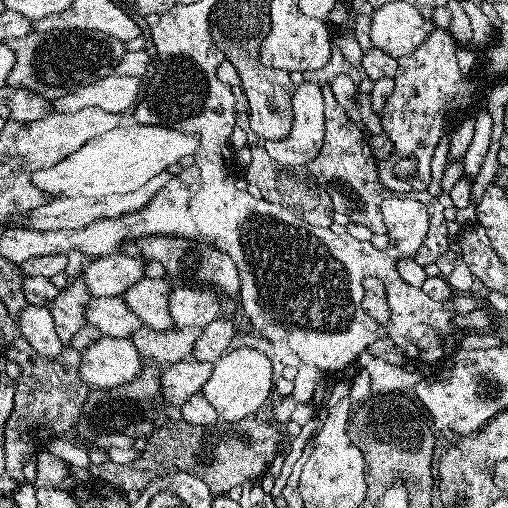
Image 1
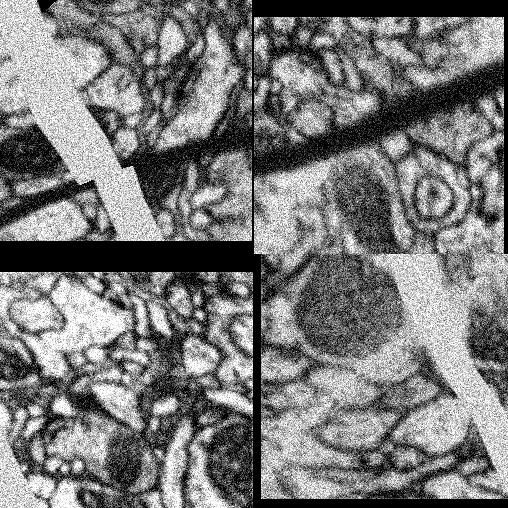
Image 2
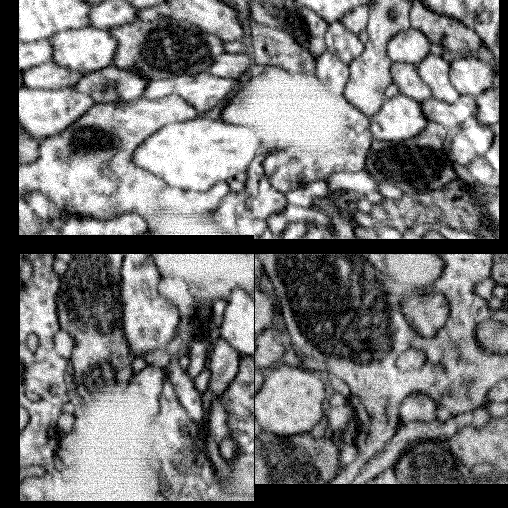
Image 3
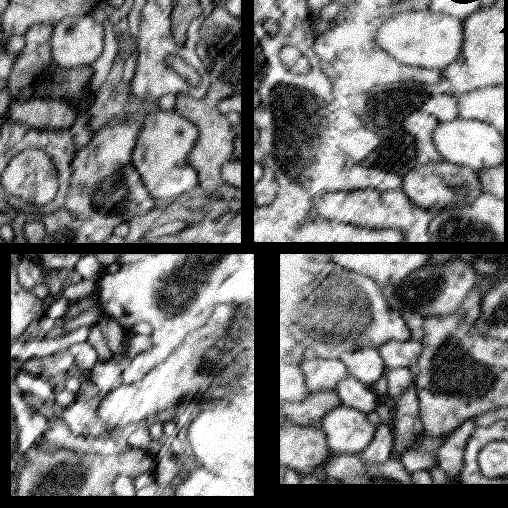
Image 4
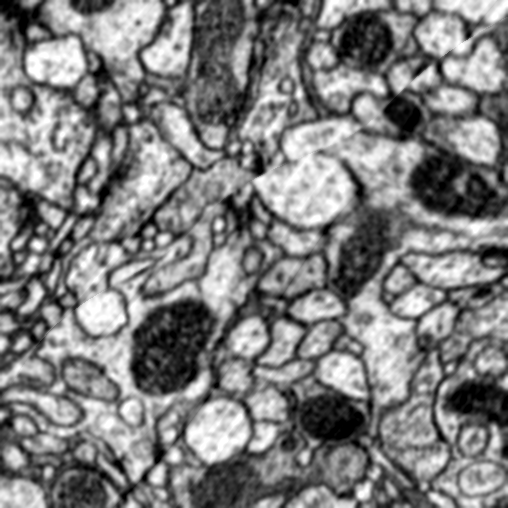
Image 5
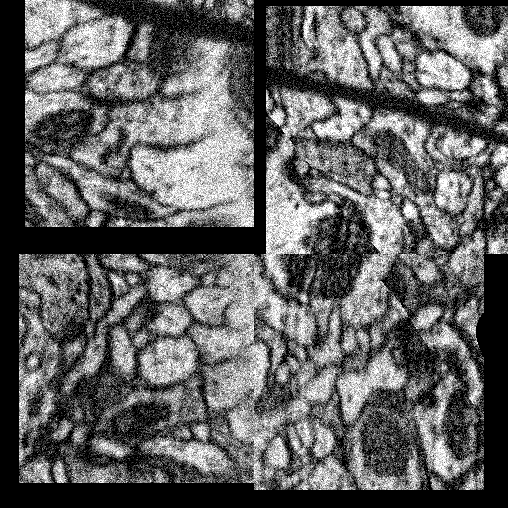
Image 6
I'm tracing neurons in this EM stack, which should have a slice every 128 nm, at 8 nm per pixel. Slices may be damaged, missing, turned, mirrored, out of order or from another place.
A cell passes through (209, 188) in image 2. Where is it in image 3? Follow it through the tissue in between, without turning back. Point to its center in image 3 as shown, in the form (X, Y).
(66, 423)

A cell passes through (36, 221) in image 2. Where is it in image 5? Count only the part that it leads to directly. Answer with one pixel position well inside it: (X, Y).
(299, 186)

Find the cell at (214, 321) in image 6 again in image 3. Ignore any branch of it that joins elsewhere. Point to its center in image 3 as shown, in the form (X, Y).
(435, 71)

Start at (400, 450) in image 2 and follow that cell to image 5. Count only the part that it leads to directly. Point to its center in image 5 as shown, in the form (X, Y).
(264, 436)

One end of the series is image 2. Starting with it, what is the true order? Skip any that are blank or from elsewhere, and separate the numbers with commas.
2, 4, 6, 1, 3, 5

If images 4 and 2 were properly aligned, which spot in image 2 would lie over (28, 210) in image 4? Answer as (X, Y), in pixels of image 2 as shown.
(435, 240)

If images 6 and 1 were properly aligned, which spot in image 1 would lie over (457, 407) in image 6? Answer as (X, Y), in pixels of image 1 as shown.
(472, 376)

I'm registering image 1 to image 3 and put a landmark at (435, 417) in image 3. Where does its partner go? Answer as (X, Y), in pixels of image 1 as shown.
(396, 380)

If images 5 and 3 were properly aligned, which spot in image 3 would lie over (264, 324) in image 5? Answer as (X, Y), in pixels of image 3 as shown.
(462, 57)

